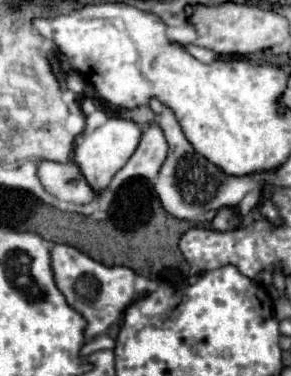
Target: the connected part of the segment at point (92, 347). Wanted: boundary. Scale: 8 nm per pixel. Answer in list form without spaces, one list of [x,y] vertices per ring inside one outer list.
[[[105,334],[86,342],[80,351],[80,355],[85,357],[96,351],[113,349],[114,347],[115,340],[112,339],[109,335]]]

